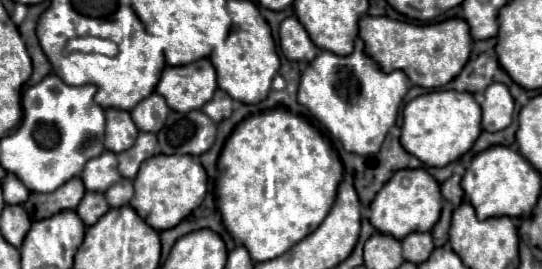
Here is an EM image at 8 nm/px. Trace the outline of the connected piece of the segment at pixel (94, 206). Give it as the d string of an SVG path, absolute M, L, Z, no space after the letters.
M86 192L84 198L82 198L82 202L76 208L78 216L84 220L86 226L96 224L96 220L100 216L104 216L104 212L108 212L108 210L110 210L110 206L104 200L104 194L98 194L98 192Z

